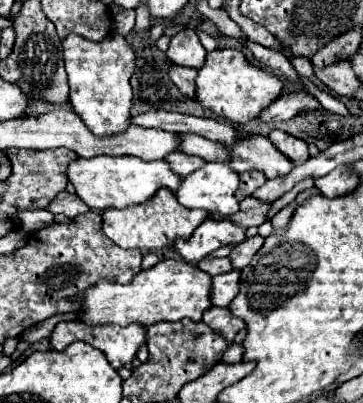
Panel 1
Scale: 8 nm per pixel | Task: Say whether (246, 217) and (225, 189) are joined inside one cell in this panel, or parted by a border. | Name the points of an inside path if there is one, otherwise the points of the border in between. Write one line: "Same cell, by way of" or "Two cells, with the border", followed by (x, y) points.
Two cells, with the border (227, 218), (234, 215), (234, 213), (237, 213), (237, 210), (240, 210), (239, 202)

